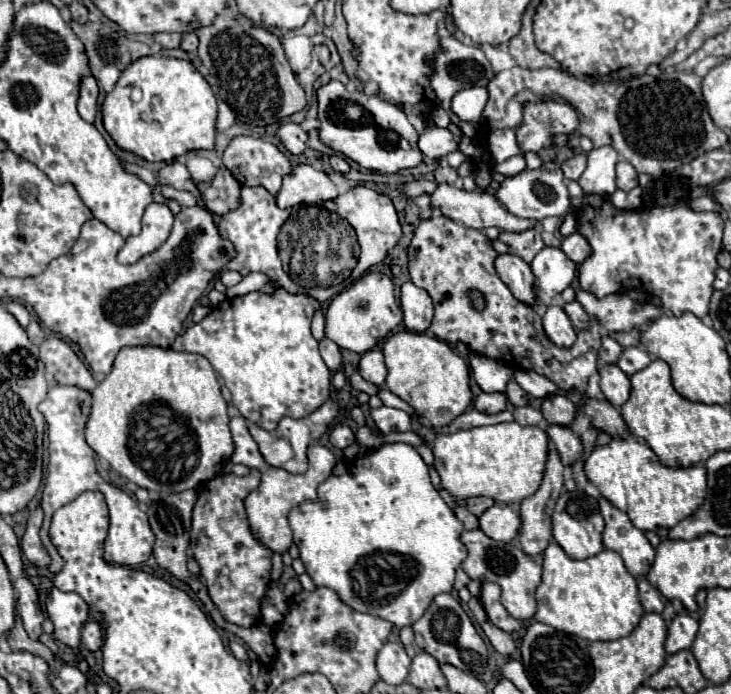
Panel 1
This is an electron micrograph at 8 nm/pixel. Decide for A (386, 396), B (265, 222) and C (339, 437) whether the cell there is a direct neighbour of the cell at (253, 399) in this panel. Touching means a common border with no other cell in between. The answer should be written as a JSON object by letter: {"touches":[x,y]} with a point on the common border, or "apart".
{"A":"apart","B":{"touches":[288,291]},"C":"apart"}

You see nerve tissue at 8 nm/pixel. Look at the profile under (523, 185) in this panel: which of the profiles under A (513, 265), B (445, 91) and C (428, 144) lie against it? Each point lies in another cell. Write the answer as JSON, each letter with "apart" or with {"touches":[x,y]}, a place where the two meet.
{"A":"apart","B":"apart","C":"apart"}

